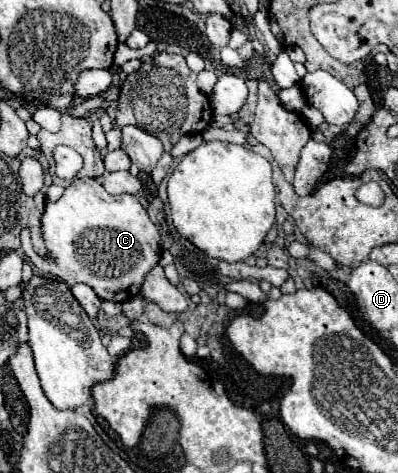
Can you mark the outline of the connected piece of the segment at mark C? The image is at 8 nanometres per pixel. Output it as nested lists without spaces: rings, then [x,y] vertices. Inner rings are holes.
[[[75,179],[59,201],[47,203],[43,217],[41,217],[41,235],[47,247],[47,255],[37,255],[29,231],[21,231],[21,249],[31,259],[31,263],[49,277],[57,277],[65,281],[69,287],[77,283],[89,285],[101,299],[109,301],[129,301],[139,295],[139,289],[143,285],[145,273],[153,269],[153,265],[159,263],[161,257],[161,243],[159,243],[159,231],[149,219],[143,205],[135,199],[135,195],[109,195],[103,185],[97,179]]]

